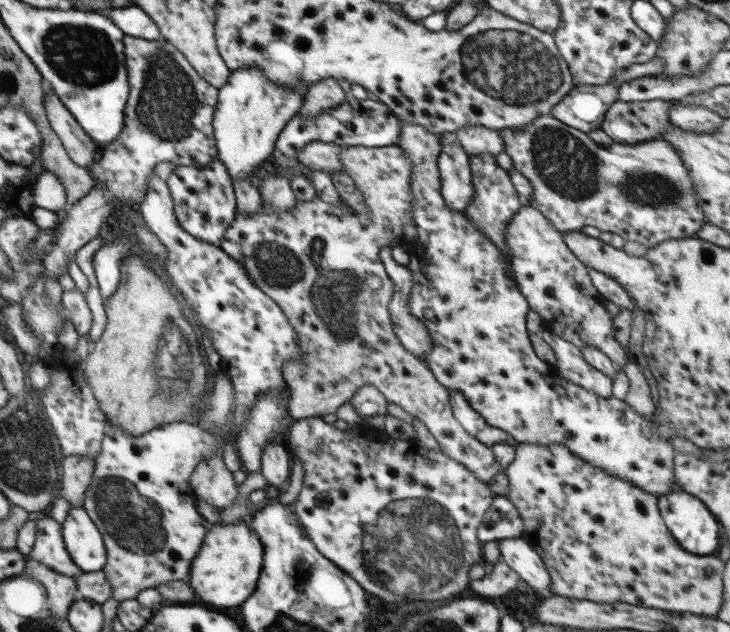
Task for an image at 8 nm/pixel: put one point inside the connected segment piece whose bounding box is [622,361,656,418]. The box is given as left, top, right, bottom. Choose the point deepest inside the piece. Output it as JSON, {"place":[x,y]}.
{"place":[639,398]}

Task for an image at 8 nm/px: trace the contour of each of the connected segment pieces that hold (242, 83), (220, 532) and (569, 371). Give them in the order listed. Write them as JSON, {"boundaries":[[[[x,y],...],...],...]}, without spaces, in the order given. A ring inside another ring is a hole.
{"boundaries":[[[[258,66],[232,70],[229,82],[220,88],[220,102],[217,104],[213,128],[219,149],[216,158],[230,170],[234,185],[238,180],[249,180],[258,168],[272,158],[270,156],[279,134],[300,111],[306,91],[306,86],[288,90],[270,82],[262,70],[258,70]]],[[[249,518],[241,520],[238,525],[213,524],[205,537],[201,548],[190,570],[190,588],[194,590],[204,604],[218,608],[240,606],[257,590],[260,583],[262,561],[264,561],[264,546],[261,539],[252,530]]],[[[542,330],[542,338],[556,356],[554,369],[560,376],[601,398],[611,398],[613,379],[592,366],[583,364],[581,350],[558,334]]]]}

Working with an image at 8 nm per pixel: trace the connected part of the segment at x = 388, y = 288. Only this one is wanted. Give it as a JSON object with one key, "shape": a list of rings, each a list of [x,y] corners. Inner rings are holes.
{"shape":[[[397,144],[390,146],[382,146],[378,148],[368,148],[359,146],[346,146],[342,148],[340,152],[340,161],[344,165],[344,170],[357,184],[357,188],[360,190],[364,197],[365,205],[368,208],[367,214],[358,213],[351,209],[348,212],[324,212],[324,202],[320,198],[314,198],[310,201],[297,200],[296,204],[292,208],[286,208],[284,212],[276,213],[270,206],[266,206],[262,202],[260,210],[256,210],[252,216],[245,216],[237,212],[237,216],[234,219],[232,226],[225,232],[225,238],[220,243],[220,248],[224,249],[234,260],[238,260],[245,266],[250,277],[256,282],[256,284],[265,292],[280,308],[282,312],[286,314],[286,318],[290,320],[292,328],[296,330],[296,336],[298,336],[298,348],[302,352],[300,359],[290,359],[282,365],[282,370],[285,373],[285,380],[288,387],[291,389],[291,402],[289,403],[289,414],[292,418],[306,419],[309,417],[319,417],[326,414],[335,414],[344,404],[347,404],[354,397],[362,386],[366,383],[374,385],[374,387],[383,394],[385,400],[390,403],[394,403],[408,414],[412,415],[416,419],[419,419],[428,427],[428,431],[432,433],[432,436],[436,438],[440,445],[440,450],[443,454],[450,456],[453,460],[464,464],[470,472],[478,477],[481,481],[489,482],[494,479],[494,476],[505,472],[497,461],[494,452],[491,447],[482,444],[474,436],[468,435],[464,428],[458,423],[458,420],[453,416],[453,411],[449,402],[449,392],[445,391],[443,385],[436,380],[432,371],[425,365],[425,363],[418,359],[416,355],[407,351],[402,346],[402,343],[398,340],[398,337],[394,334],[393,324],[389,314],[389,304],[394,294],[394,284],[392,279],[387,274],[384,264],[382,264],[382,258],[380,257],[380,250],[382,247],[392,247],[396,244],[400,244],[399,241],[403,239],[404,230],[402,230],[402,223],[406,223],[408,219],[412,221],[412,196],[410,183],[412,183],[412,162],[410,158],[406,156],[403,148],[400,148]]]}

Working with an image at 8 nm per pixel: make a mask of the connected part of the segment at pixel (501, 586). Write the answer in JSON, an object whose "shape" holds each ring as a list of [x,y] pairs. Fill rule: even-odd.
{"shape":[[[498,557],[496,562],[488,566],[488,571],[482,578],[469,581],[468,592],[472,595],[502,596],[517,588],[520,579],[520,575]]]}

